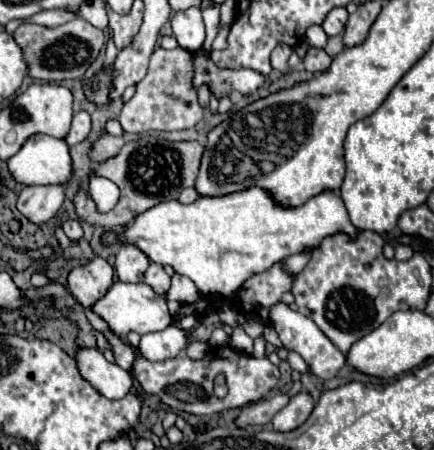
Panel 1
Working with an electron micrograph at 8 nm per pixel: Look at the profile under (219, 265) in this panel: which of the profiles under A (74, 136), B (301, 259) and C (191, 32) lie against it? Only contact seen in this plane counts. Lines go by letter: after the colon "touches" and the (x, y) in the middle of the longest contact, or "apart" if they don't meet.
A: apart
B: touches (296, 253)
C: apart

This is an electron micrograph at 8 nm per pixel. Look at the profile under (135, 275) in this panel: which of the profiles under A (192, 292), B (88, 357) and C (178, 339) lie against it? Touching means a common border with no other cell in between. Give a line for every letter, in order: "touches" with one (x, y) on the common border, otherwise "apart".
A: apart
B: apart
C: apart

